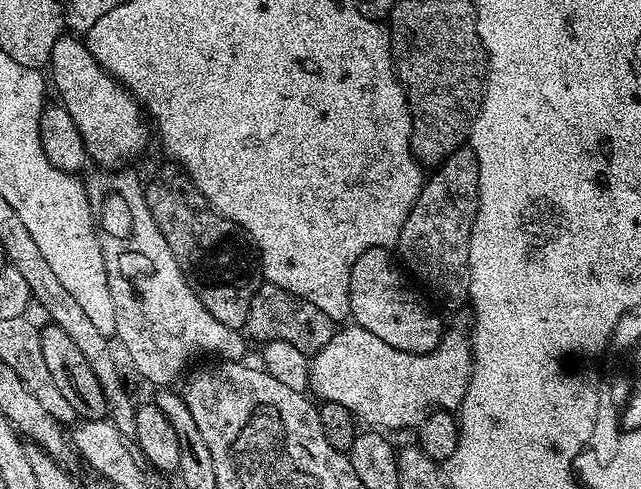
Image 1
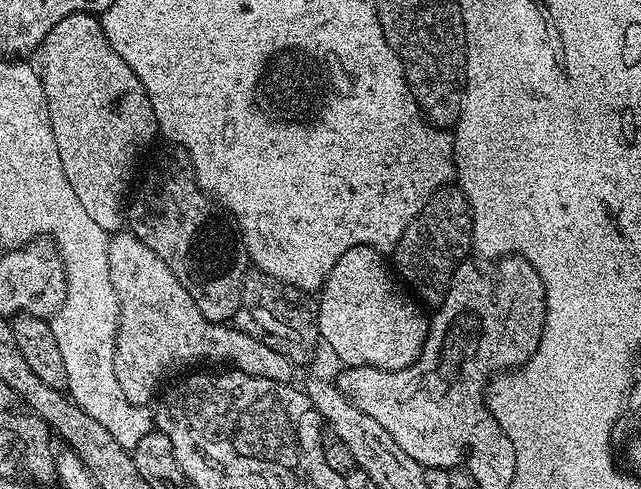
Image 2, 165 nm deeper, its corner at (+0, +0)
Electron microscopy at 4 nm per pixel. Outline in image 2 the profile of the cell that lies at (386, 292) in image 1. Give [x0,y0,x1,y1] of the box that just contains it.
[316,244,429,372]

